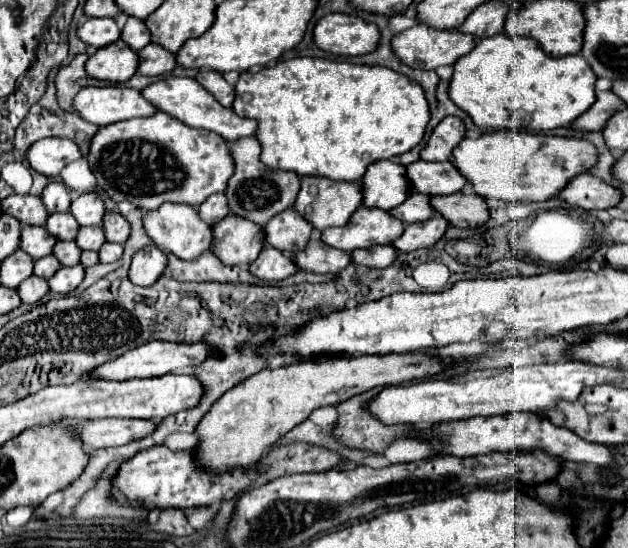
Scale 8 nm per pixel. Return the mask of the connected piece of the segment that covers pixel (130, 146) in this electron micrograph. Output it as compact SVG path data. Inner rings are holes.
M163 112L99 128L91 138L87 162L97 178L97 186L113 202L119 204L123 200L129 200L141 210L157 210L165 202L189 204L197 208L211 194L225 190L227 180L233 176L233 158L229 158L229 146L223 138L219 138L219 134L213 134L209 130L193 130Z

